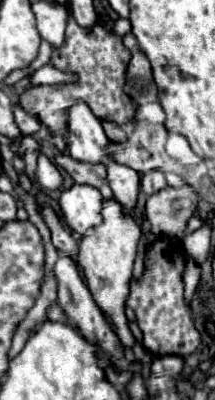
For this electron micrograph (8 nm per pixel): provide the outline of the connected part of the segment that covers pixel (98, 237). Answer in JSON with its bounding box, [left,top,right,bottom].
[78,199,140,347]

